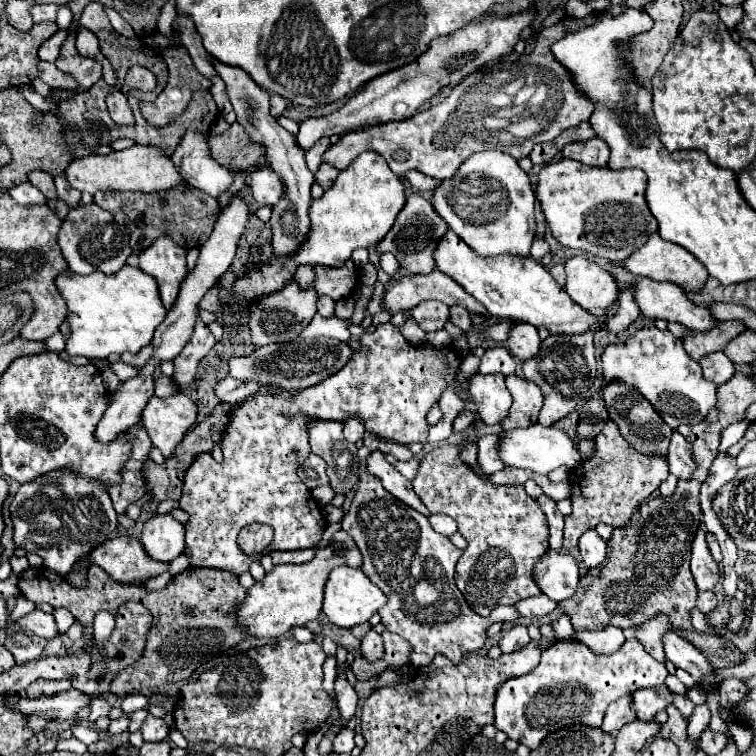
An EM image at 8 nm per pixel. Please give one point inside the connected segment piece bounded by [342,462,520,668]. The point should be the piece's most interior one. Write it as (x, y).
(404, 556)

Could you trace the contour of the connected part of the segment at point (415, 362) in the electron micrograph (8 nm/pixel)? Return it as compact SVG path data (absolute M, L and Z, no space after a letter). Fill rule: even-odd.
M386 322L378 324L376 330L366 332L360 338L360 348L352 354L348 364L332 374L328 380L322 380L320 384L288 394L284 396L252 396L252 400L246 400L232 412L232 422L228 424L222 440L222 452L224 460L216 462L212 454L200 454L194 464L188 468L184 478L184 490L180 498L180 508L188 512L190 520L186 522L186 554L192 558L192 566L206 566L206 568L224 568L230 572L244 574L248 572L248 566L254 560L260 560L260 556L246 556L236 538L238 532L252 524L252 522L264 522L274 528L274 540L268 546L266 552L272 550L304 550L304 548L316 548L322 540L326 520L320 514L320 508L316 500L312 498L310 490L304 486L304 482L298 478L296 470L298 466L308 458L310 444L308 444L308 432L306 432L306 416L308 418L320 418L320 420L348 420L348 418L360 418L368 432L394 440L394 442L426 442L428 438L428 424L426 414L428 410L440 400L444 388L452 388L464 402L470 402L468 382L474 374L470 374L464 384L458 384L460 364L464 356L456 352L456 348L436 348L430 344L412 346L404 340L400 330Z

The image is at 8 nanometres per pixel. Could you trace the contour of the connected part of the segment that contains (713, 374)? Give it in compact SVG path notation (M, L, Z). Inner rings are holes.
M714 352L714 354L708 354L702 362L702 372L704 372L704 378L706 380L712 380L714 384L726 384L734 372L736 372L736 366L734 362L724 354L724 352Z

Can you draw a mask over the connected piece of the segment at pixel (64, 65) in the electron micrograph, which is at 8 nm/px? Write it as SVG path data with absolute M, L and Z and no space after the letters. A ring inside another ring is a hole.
M77 24L70 29L66 41L62 44L60 58L56 60L56 66L62 72L68 72L68 74L76 76L76 80L80 80L80 92L84 92L102 78L102 64L94 58L82 56L76 50L75 42L78 27L80 26Z

